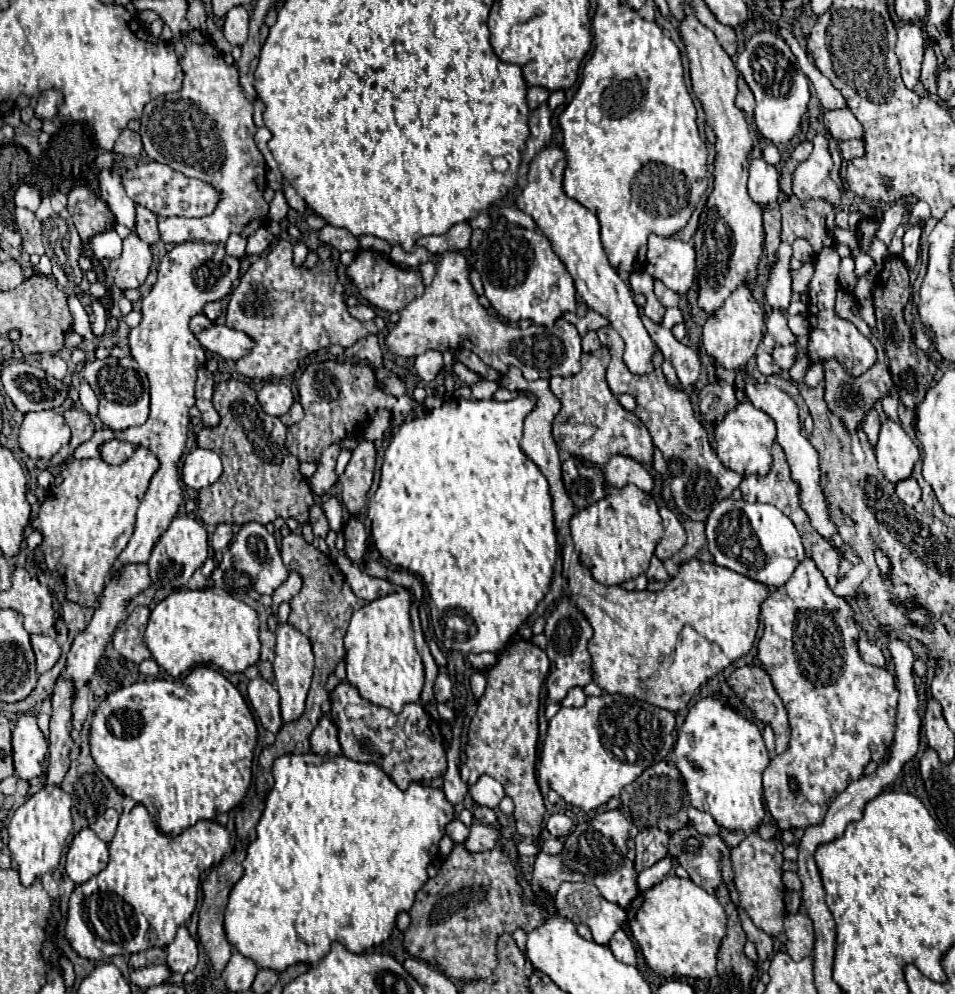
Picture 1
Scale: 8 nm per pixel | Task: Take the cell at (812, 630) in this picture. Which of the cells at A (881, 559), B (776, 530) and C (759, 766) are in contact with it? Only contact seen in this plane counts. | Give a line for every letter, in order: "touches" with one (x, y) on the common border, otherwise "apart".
A: apart
B: touches (790, 575)
C: touches (762, 785)

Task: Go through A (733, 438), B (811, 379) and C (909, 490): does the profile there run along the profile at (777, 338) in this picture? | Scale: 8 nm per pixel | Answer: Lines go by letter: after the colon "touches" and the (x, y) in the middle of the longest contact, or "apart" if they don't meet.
A: apart
B: apart
C: apart

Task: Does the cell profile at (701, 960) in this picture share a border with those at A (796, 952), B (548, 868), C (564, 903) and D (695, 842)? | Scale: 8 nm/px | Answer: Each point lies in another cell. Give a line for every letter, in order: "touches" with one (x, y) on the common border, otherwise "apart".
A: apart
B: touches (632, 900)
C: touches (626, 917)
D: touches (700, 886)

